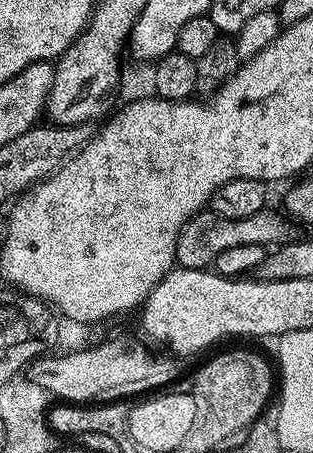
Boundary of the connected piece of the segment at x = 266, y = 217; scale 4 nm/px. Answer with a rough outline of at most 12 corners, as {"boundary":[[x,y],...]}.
{"boundary":[[271,207],[249,219],[204,211],[177,239],[180,269],[211,269],[240,243],[292,240],[292,222]]}

